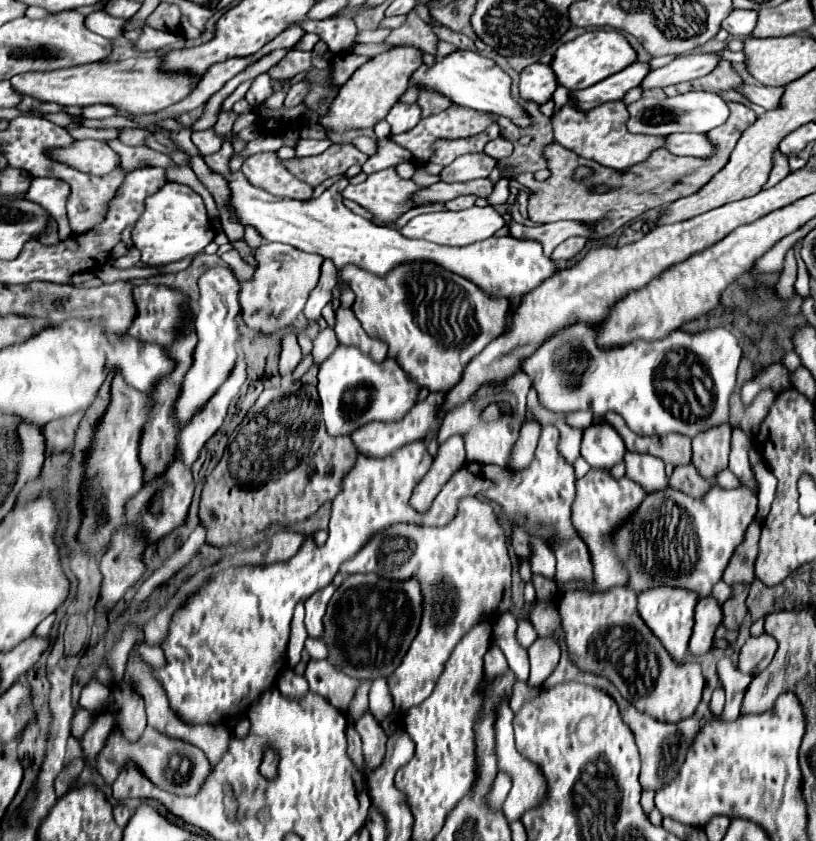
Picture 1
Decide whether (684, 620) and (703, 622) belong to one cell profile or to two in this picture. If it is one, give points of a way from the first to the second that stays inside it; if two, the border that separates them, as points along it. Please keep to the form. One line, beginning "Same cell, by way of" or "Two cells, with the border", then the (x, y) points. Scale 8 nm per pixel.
Two cells, with the border (689, 656), (688, 646), (691, 638), (692, 628), (694, 627), (694, 608), (696, 607), (699, 597)

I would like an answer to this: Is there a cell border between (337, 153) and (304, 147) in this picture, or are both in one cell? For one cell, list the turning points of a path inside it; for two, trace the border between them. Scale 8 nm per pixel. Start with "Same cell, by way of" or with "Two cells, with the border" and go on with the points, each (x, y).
Two cells, with the border (295, 157), (308, 157), (321, 154), (322, 152), (324, 152), (324, 150), (327, 150), (333, 144)

